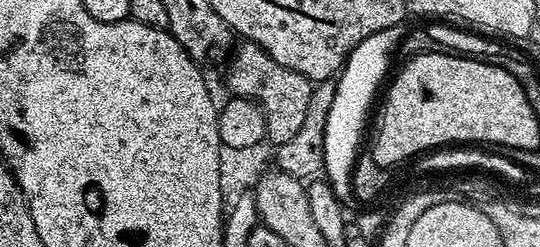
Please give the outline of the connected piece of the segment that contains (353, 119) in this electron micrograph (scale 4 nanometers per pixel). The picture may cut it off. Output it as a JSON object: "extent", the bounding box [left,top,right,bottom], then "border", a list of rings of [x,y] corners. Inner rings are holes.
{"extent":[322,24,405,207],"border":[[[398,24],[386,31],[378,31],[370,35],[370,39],[362,39],[362,43],[354,47],[354,51],[348,56],[348,62],[338,74],[334,103],[330,106],[330,119],[326,119],[326,147],[322,173],[328,186],[334,191],[334,195],[338,195],[338,199],[345,207],[351,206],[354,201],[352,173],[355,170],[357,158],[362,153],[360,140],[364,137],[364,120],[368,117],[368,108],[376,97],[376,88],[380,84],[381,86],[385,84],[389,76],[388,64],[392,61],[392,52],[393,55],[397,52],[405,34],[405,26]]]}

